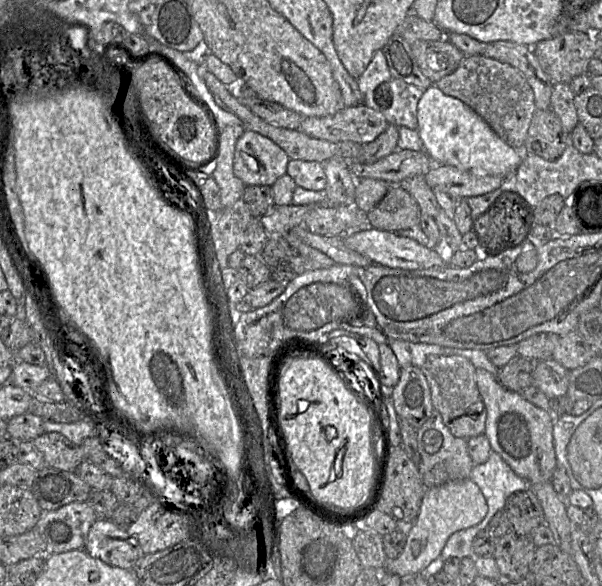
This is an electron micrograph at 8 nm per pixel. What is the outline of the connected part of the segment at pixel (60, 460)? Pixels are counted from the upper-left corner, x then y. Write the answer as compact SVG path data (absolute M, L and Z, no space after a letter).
M43 432L33 444L43 456L46 466L63 471L74 471L83 461L80 445L73 444L57 432Z

